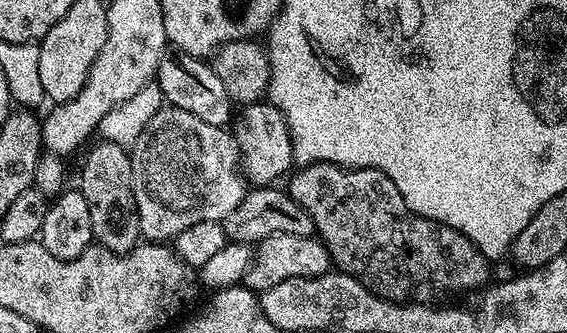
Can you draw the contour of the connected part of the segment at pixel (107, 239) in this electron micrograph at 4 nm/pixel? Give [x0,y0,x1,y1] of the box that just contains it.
[80,140,143,253]

